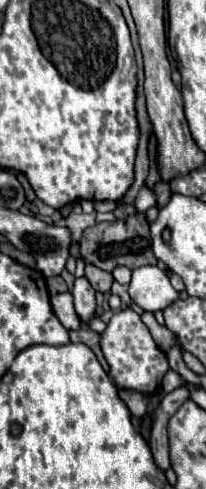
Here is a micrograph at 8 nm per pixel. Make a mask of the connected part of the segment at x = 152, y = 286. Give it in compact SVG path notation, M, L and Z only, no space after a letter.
M140 266L132 270L132 280L128 286L130 298L146 312L164 310L178 298L178 292L158 266Z

